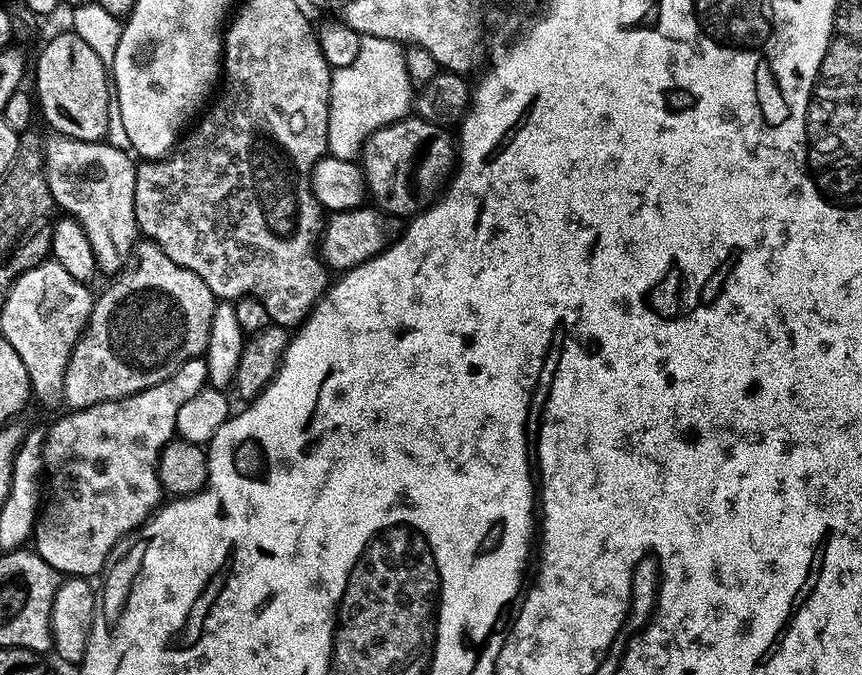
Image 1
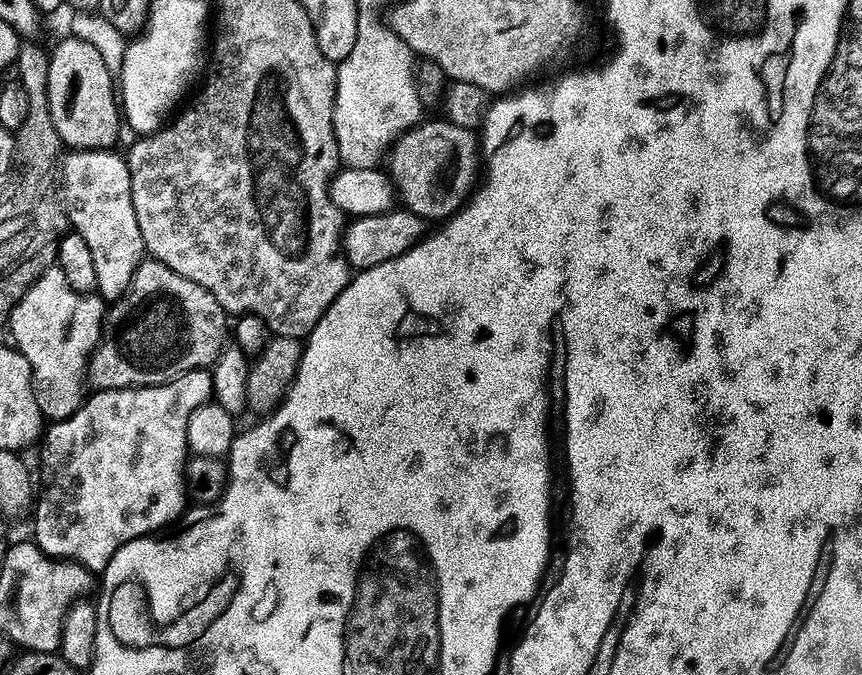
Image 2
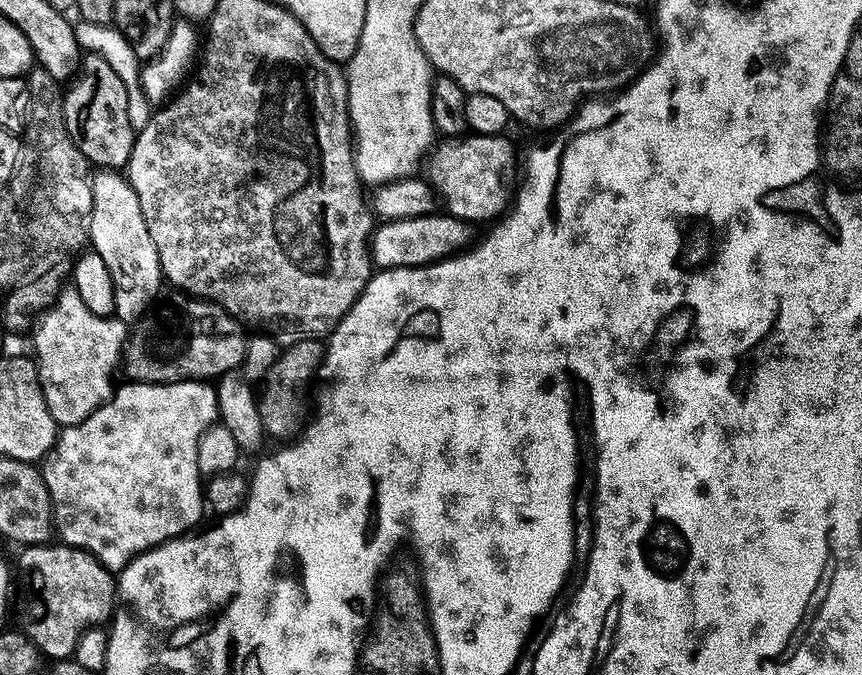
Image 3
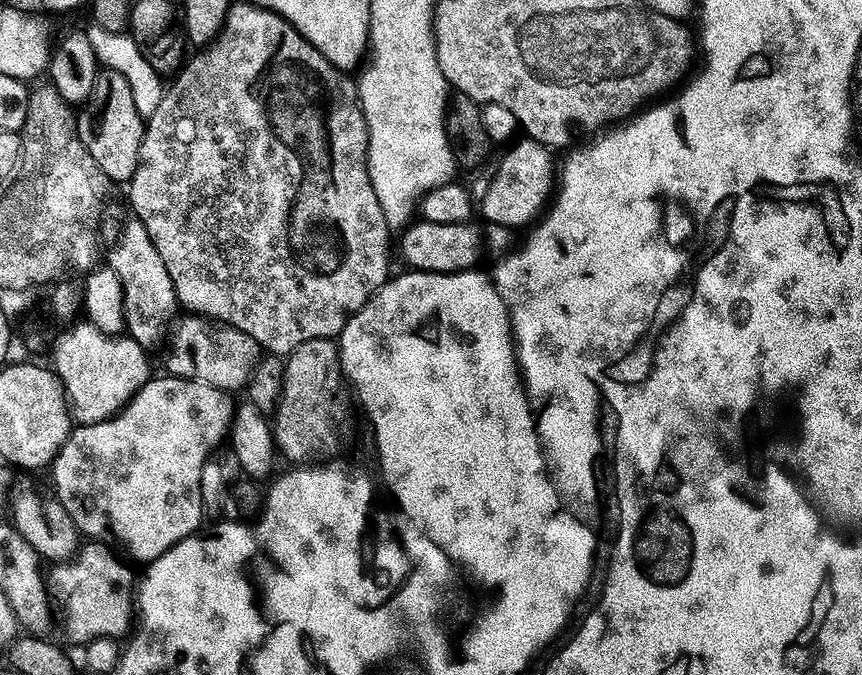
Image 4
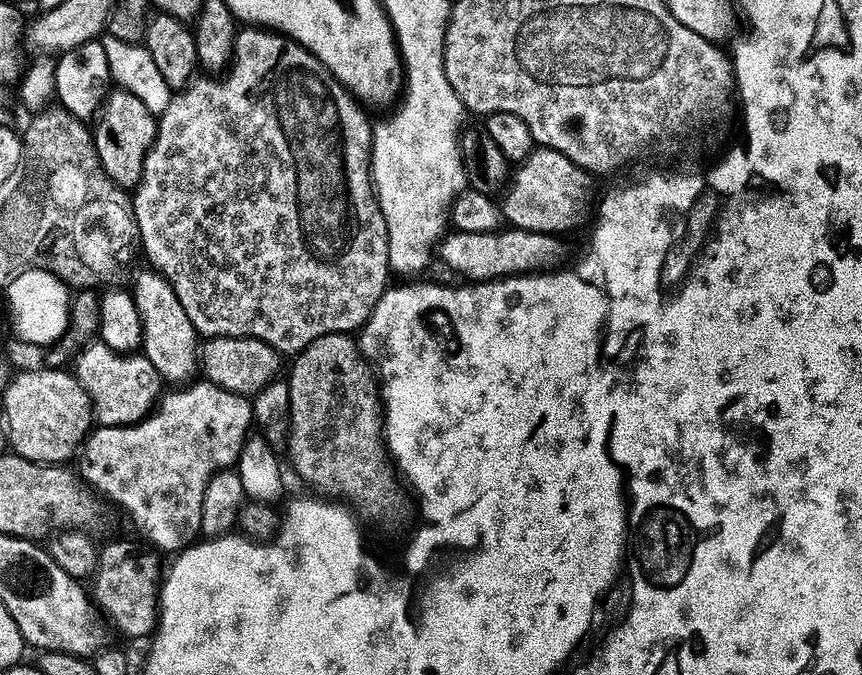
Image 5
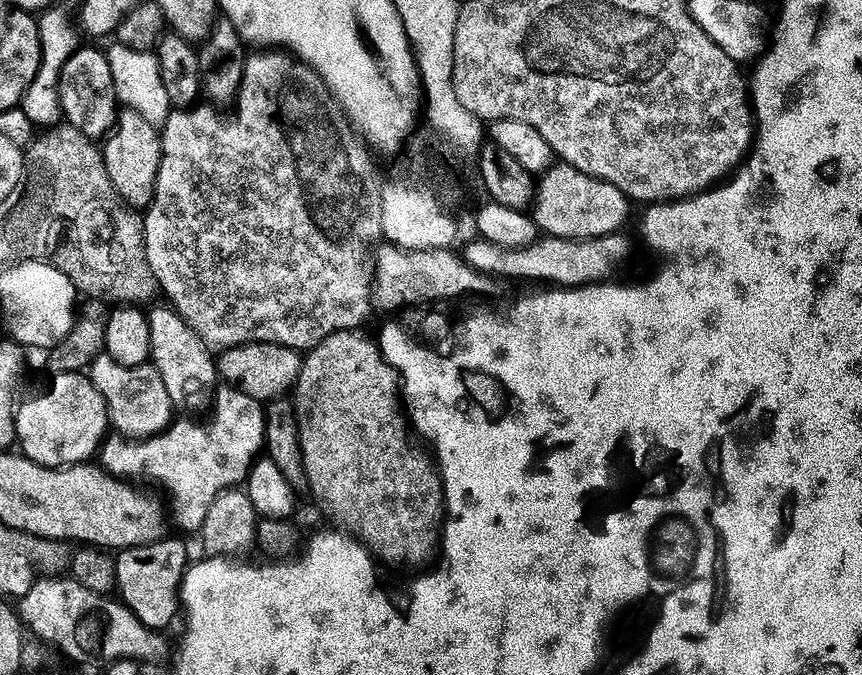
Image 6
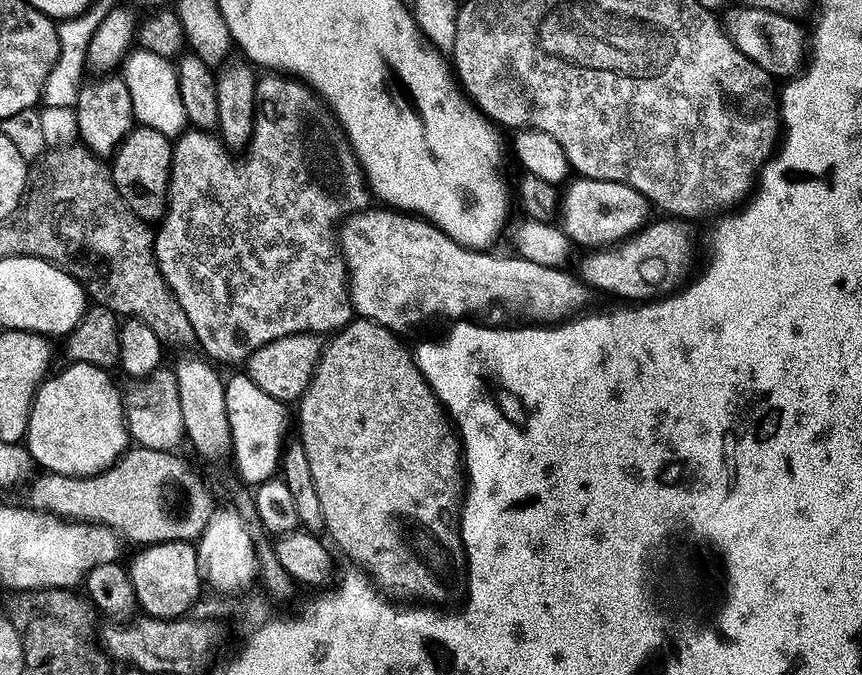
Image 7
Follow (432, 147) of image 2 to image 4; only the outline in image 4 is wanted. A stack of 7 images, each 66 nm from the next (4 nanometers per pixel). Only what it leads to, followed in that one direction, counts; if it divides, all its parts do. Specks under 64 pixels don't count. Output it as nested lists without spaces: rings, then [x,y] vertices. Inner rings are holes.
[[[520,139],[501,151],[505,152],[501,154],[480,200],[478,196],[478,212],[484,215],[481,217],[487,223],[501,224],[513,230],[519,230],[523,224],[531,225],[547,209],[558,180],[558,168],[555,163],[552,165],[553,153],[548,145]]]

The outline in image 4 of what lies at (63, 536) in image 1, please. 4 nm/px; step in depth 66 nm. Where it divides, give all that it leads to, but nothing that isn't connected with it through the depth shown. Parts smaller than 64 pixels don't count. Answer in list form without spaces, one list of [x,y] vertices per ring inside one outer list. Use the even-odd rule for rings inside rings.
[[[160,374],[160,377],[148,379],[147,382],[136,393],[132,394],[129,401],[119,415],[110,417],[102,422],[94,422],[83,426],[73,427],[72,433],[66,438],[66,442],[60,447],[60,452],[52,459],[50,473],[52,472],[52,484],[56,487],[54,499],[66,510],[81,537],[91,538],[93,541],[103,541],[109,536],[117,540],[122,547],[128,551],[127,559],[144,560],[151,562],[157,560],[166,550],[170,550],[178,542],[185,540],[187,536],[193,535],[200,524],[200,519],[206,516],[206,509],[200,497],[200,479],[202,478],[202,466],[207,462],[208,457],[217,451],[225,443],[228,430],[232,427],[232,414],[234,411],[233,397],[220,388],[210,386],[206,382],[197,380],[184,380],[181,376],[169,376]]]

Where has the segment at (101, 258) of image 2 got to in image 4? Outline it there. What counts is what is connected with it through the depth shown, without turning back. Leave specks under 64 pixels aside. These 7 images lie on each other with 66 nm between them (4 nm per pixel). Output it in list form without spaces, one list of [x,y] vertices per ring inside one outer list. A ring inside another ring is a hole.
[[[128,218],[108,260],[106,256],[106,264],[114,270],[114,274],[118,274],[122,282],[127,335],[140,343],[145,350],[152,350],[155,344],[163,345],[177,319],[178,301],[174,282],[170,282],[170,274],[166,271],[162,257],[158,250],[154,250],[154,242],[150,242],[150,234],[140,220]]]

